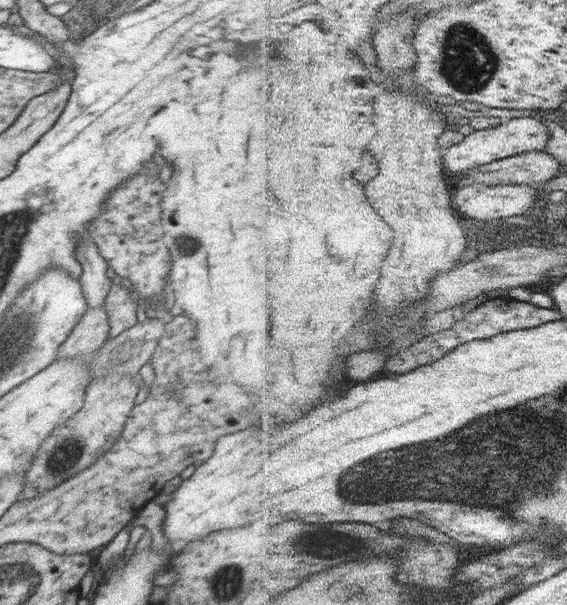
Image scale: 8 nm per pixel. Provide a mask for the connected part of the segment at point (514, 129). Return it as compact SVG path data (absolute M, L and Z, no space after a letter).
M532 115L503 121L501 125L491 129L474 131L460 144L455 144L445 151L445 168L448 177L458 180L469 176L474 169L484 165L524 154L529 150L548 150L551 142L551 128L544 119L532 118Z

